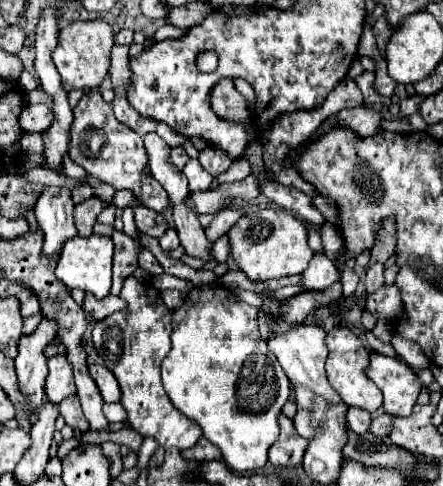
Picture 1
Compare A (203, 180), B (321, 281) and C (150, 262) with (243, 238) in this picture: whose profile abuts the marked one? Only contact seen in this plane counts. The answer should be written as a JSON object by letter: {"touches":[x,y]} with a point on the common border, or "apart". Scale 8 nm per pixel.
{"A":"apart","B":{"touches":[307,264]},"C":"apart"}

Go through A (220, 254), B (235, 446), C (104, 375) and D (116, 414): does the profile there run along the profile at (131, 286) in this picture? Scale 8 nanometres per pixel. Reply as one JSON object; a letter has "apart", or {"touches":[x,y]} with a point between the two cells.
{"A":"apart","B":{"touches":[163,386]},"C":{"touches":[115,379]},"D":{"touches":[125,411]}}

